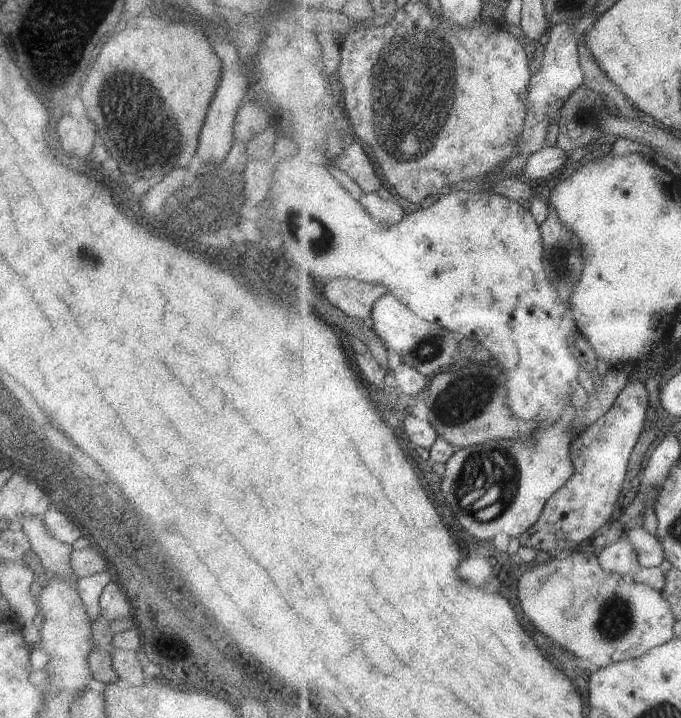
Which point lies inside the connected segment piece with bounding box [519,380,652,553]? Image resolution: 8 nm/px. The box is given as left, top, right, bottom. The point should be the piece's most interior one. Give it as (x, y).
(602, 453)

